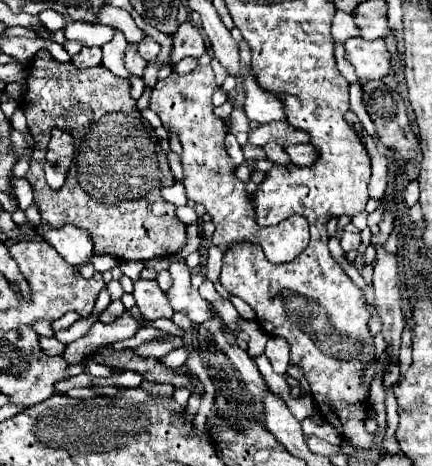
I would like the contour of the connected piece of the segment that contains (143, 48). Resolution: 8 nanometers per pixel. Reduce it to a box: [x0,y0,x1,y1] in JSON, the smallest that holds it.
[137,38,161,62]

